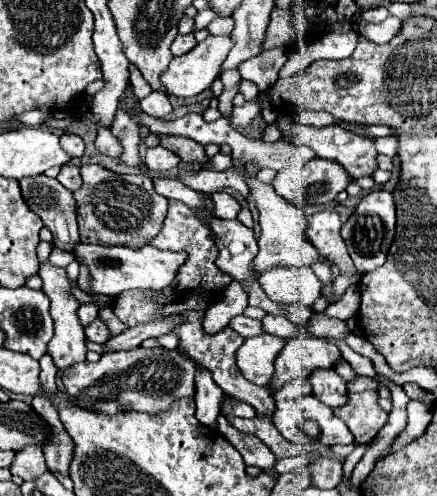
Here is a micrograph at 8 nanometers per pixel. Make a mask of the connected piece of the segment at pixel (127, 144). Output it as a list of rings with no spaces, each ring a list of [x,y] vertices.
[[[117,113],[115,117],[115,125],[111,127],[111,131],[115,133],[115,137],[119,137],[121,145],[123,145],[123,155],[121,161],[131,165],[131,167],[139,167],[139,143],[141,143],[141,125],[137,125],[135,121],[131,121],[131,115],[127,113]]]

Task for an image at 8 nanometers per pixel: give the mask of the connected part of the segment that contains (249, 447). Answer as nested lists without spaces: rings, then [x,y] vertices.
[[[219,415],[219,421],[217,421],[217,423],[219,423],[219,425],[217,425],[217,431],[241,453],[245,465],[257,465],[259,469],[275,475],[275,473],[271,471],[271,467],[275,465],[275,459],[277,459],[277,457],[271,453],[271,449],[269,449],[263,441],[259,441],[255,435],[239,433],[237,429],[233,429],[233,427],[229,425],[229,421],[227,421],[223,415]]]

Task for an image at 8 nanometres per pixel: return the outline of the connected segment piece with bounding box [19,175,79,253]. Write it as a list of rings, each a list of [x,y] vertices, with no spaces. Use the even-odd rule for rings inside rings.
[[[37,175],[37,177],[25,177],[19,181],[21,187],[21,195],[25,199],[25,203],[31,207],[31,211],[35,211],[41,221],[45,223],[45,227],[53,233],[53,245],[65,249],[71,253],[73,245],[79,243],[79,231],[77,231],[77,217],[75,217],[75,199],[73,193],[67,191],[57,179],[49,179],[45,175]]]

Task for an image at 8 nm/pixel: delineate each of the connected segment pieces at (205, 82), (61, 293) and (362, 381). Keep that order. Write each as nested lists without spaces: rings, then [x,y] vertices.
[[[207,35],[205,41],[197,43],[197,47],[191,53],[185,53],[181,57],[173,57],[167,71],[163,73],[163,85],[171,95],[177,97],[195,97],[211,87],[213,79],[221,73],[221,65],[227,57],[227,53],[233,47],[231,35]]]
[[[49,261],[39,263],[39,277],[43,279],[43,293],[51,299],[51,317],[55,321],[55,335],[47,345],[47,353],[53,357],[55,365],[63,371],[73,363],[85,361],[85,353],[87,353],[85,333],[83,333],[83,325],[79,323],[79,317],[77,317],[77,309],[81,307],[81,303],[71,293],[71,281],[67,277],[67,269],[55,267]]]
[[[357,377],[349,383],[349,393],[349,405],[345,409],[335,409],[335,415],[345,421],[355,437],[355,443],[369,443],[389,417],[377,403],[377,383],[369,377]]]

